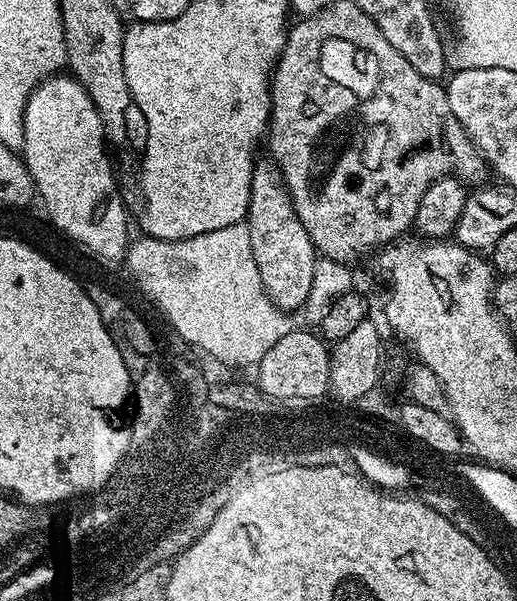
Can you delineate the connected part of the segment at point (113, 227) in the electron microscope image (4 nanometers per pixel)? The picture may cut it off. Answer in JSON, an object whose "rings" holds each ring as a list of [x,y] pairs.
{"rings":[[[61,72],[47,78],[33,90],[24,109],[24,144],[22,157],[32,177],[39,199],[48,210],[55,229],[67,232],[80,243],[92,246],[96,254],[114,256],[118,248],[124,247],[124,237],[129,235],[128,210],[124,207],[124,198],[116,187],[116,178],[112,175],[112,166],[108,163],[108,154],[104,151],[106,139],[104,125],[94,108],[94,100],[82,88],[77,78]]]}

